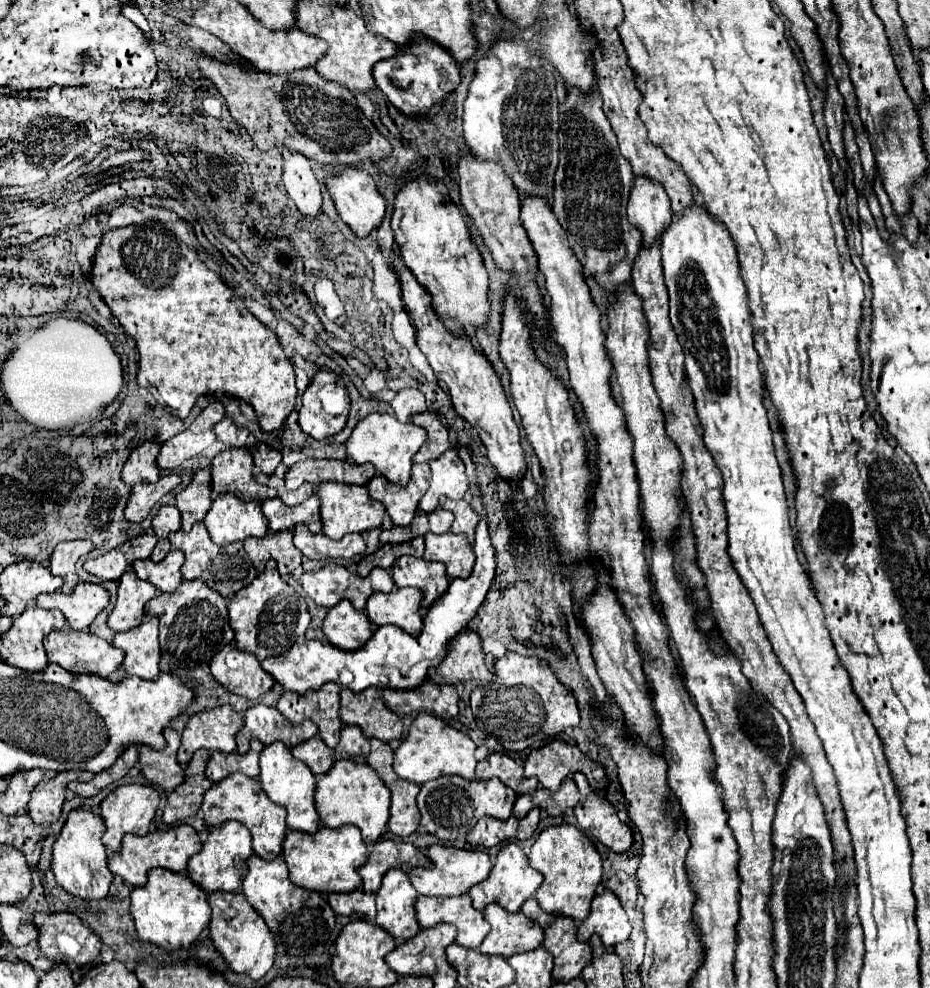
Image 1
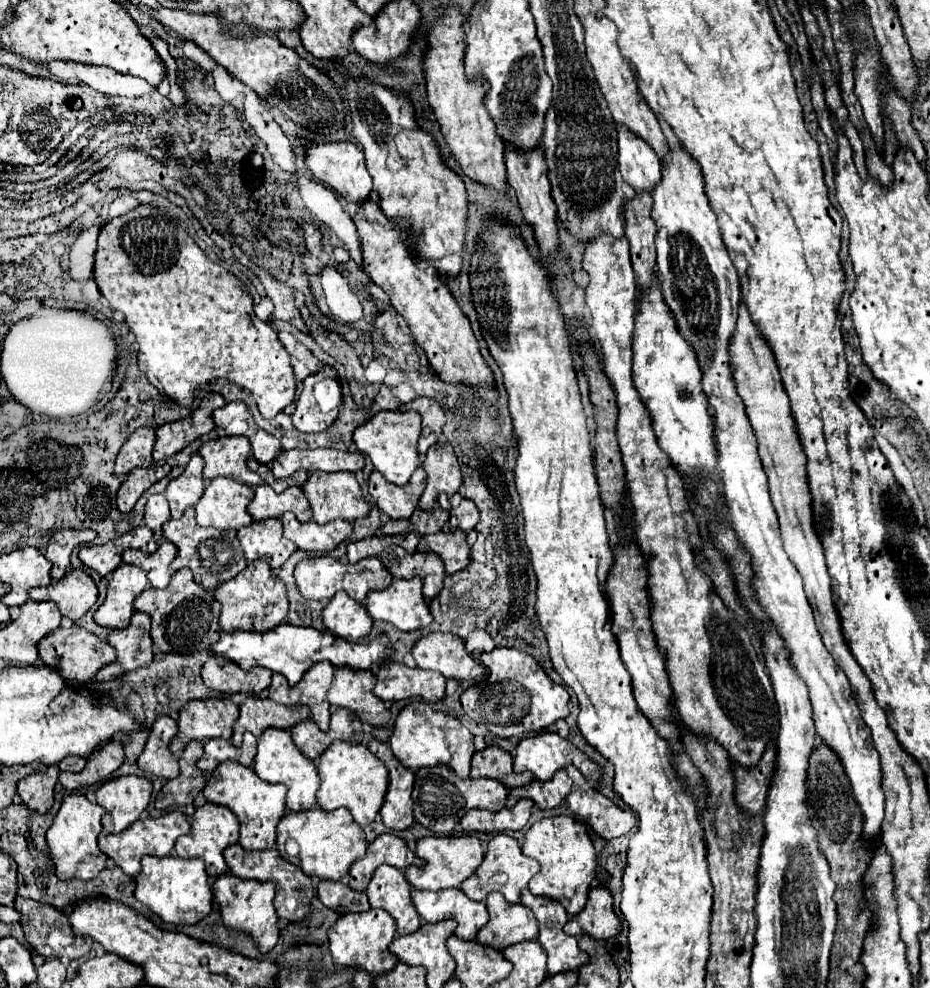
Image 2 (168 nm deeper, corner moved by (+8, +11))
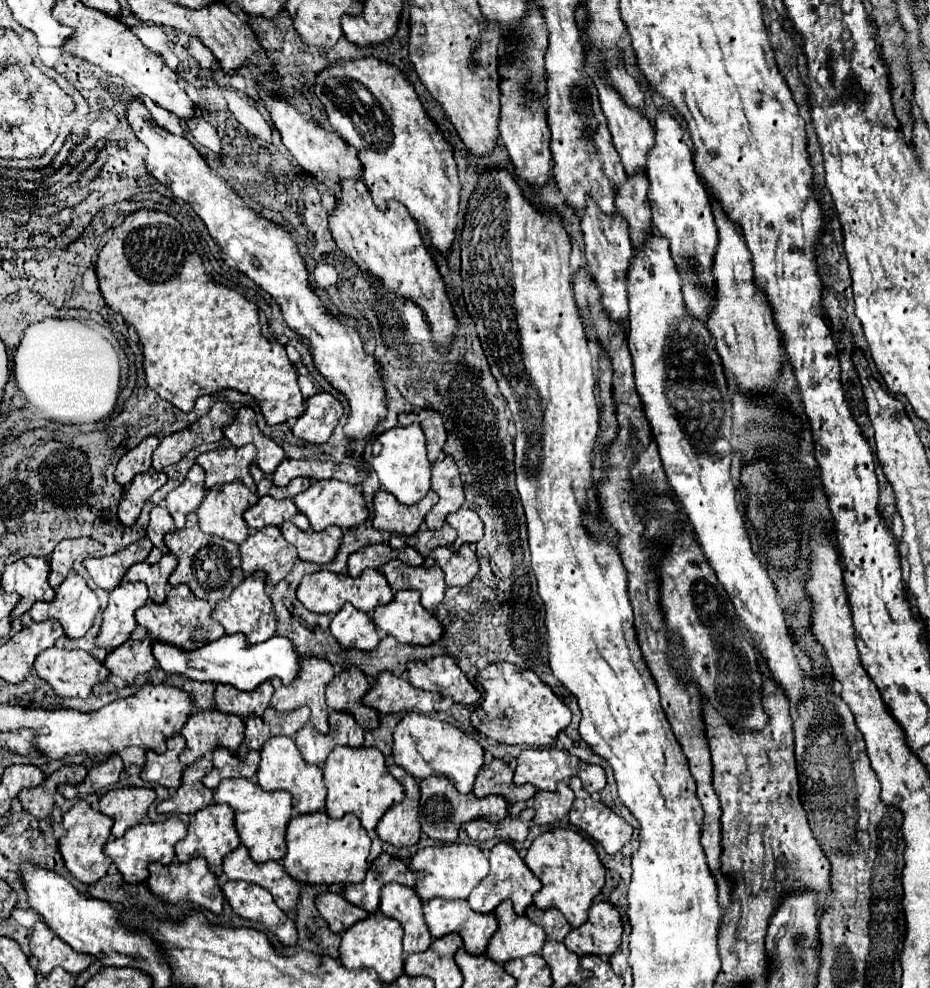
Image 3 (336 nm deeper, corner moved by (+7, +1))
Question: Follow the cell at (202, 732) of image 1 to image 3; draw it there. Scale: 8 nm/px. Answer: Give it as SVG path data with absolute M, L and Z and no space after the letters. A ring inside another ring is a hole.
M216 709L198 711L188 719L182 735L186 739L186 749L180 753L180 761L188 767L198 757L204 757L218 747L226 747L234 753L244 741L244 721Z

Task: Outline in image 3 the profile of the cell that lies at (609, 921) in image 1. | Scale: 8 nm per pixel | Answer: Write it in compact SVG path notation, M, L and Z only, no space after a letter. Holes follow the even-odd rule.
M608 901L592 905L588 921L578 929L572 929L564 939L564 945L578 957L584 955L614 955L622 943L622 917L618 909Z

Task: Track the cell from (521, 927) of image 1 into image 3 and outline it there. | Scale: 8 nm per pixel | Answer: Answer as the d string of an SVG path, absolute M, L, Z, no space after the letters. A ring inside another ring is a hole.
M504 901L496 907L494 915L500 921L500 929L488 943L486 955L496 963L506 963L516 957L540 953L546 933L542 927L532 923L526 915L518 915L512 901Z

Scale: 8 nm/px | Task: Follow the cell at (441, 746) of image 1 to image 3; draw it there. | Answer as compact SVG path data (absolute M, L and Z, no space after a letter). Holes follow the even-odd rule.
M406 713L394 731L392 761L406 769L416 779L426 779L430 775L444 775L460 793L470 793L478 771L484 765L484 749L478 741L462 733L458 727L420 715Z

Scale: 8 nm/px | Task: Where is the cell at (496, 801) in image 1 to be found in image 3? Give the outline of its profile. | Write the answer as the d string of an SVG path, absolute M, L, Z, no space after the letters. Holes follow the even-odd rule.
M428 777L420 783L422 797L420 797L420 821L422 821L422 831L436 839L438 843L454 843L458 839L458 831L462 823L472 821L472 819L486 819L492 823L502 821L508 815L508 803L504 797L488 795L484 799L478 799L474 793L462 795L456 791L456 787L446 779L446 777Z

